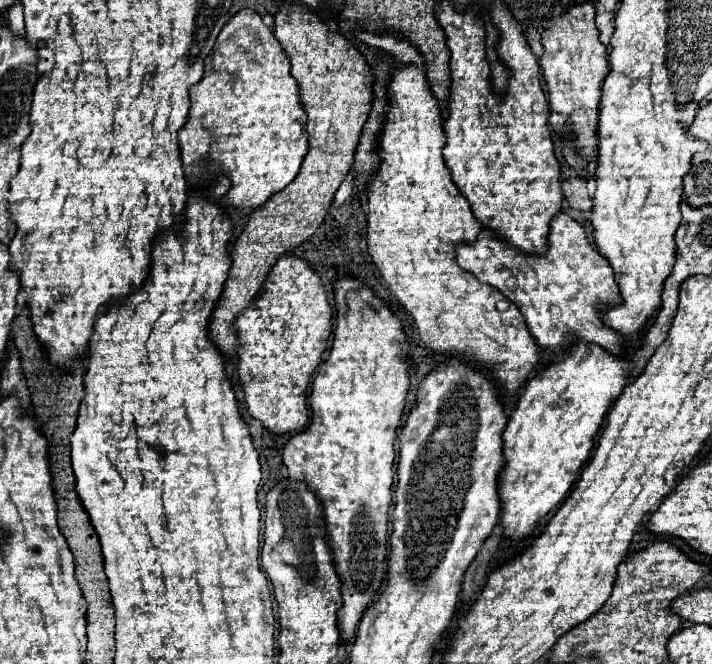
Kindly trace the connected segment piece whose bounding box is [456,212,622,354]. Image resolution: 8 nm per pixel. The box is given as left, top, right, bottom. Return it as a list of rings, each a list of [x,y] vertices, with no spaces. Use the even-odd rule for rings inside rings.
[[[560,212],[552,218],[548,250],[542,256],[524,254],[516,246],[500,240],[490,228],[482,228],[474,244],[456,246],[456,262],[516,304],[540,346],[564,350],[572,340],[586,340],[604,346],[612,354],[620,352],[620,336],[602,324],[598,312],[598,306],[620,304],[622,300],[612,268],[606,258],[590,246],[584,228],[568,214]]]

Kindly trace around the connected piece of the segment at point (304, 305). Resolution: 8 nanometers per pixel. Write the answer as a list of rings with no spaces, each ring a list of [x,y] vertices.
[[[283,255],[268,272],[262,290],[234,320],[234,330],[240,342],[238,350],[238,378],[244,388],[246,408],[252,418],[260,420],[274,434],[288,434],[302,430],[308,422],[308,384],[322,362],[322,354],[328,348],[328,338],[332,332],[332,306],[328,304],[326,290],[320,276],[294,255]]]

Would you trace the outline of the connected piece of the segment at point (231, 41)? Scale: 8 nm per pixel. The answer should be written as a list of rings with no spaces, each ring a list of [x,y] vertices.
[[[240,10],[222,28],[202,80],[190,88],[190,102],[188,120],[178,134],[188,184],[202,186],[214,176],[216,170],[222,170],[232,180],[232,188],[222,198],[222,204],[234,208],[258,208],[296,178],[308,152],[308,118],[300,102],[298,82],[290,74],[290,58],[254,10]]]

